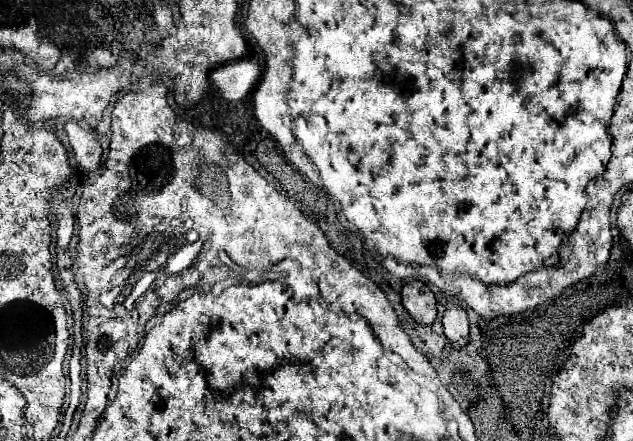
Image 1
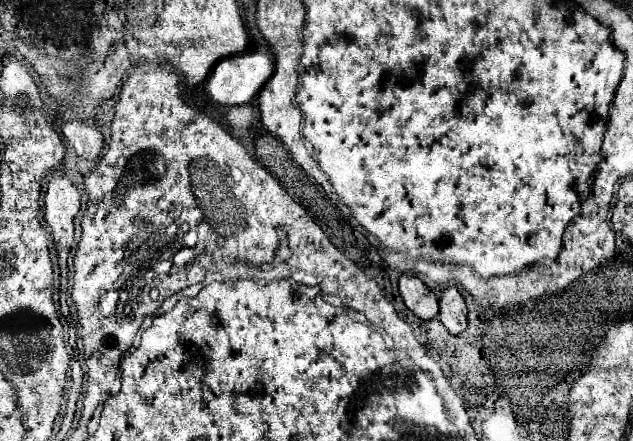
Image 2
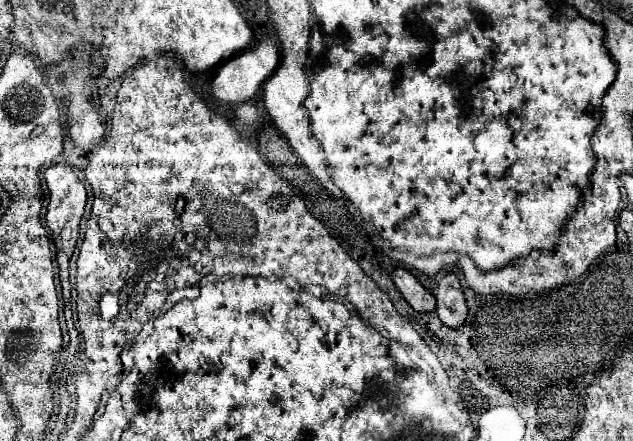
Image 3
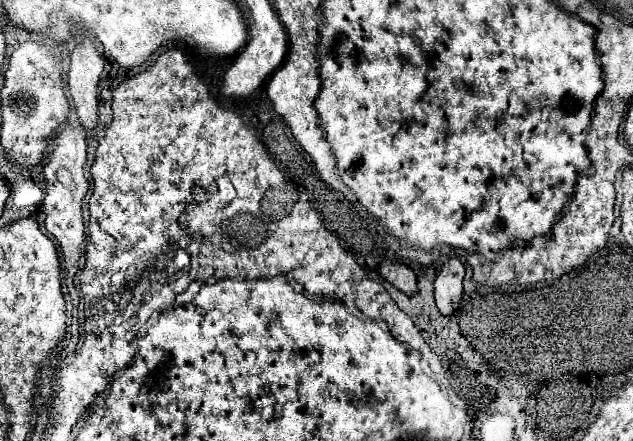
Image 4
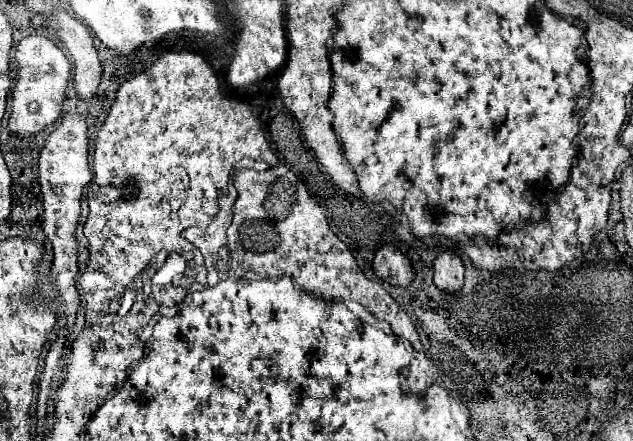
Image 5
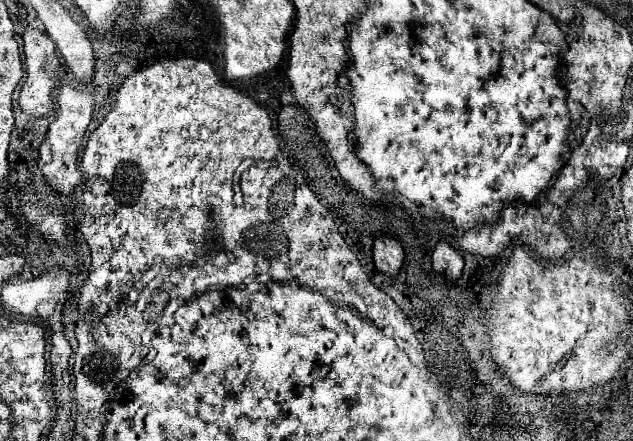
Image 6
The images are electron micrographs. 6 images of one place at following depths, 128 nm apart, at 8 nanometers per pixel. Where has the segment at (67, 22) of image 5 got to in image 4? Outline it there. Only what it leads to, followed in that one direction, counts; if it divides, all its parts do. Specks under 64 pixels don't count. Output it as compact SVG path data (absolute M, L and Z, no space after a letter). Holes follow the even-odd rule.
M80 36L80 44L76 44L70 54L68 88L84 130L98 126L98 80L102 68L104 60L98 54L96 46L88 38ZM90 60L94 62L92 66L88 66Z

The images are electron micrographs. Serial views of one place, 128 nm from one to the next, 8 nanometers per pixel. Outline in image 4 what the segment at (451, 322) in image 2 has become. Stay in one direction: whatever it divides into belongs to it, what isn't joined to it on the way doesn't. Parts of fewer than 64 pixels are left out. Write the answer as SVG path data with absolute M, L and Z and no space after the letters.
M450 258L434 282L434 296L440 314L452 316L462 302L464 264L458 258Z

